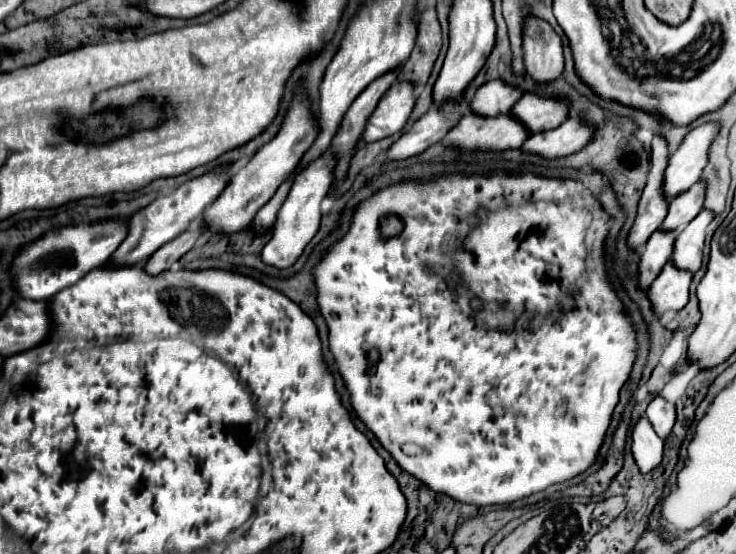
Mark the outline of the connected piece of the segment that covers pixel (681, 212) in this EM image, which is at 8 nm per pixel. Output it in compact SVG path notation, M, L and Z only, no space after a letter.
M695 183L689 191L671 199L671 203L667 207L667 217L663 219L659 229L679 233L689 221L693 221L699 215L699 211L703 209L703 199L705 199L703 183Z

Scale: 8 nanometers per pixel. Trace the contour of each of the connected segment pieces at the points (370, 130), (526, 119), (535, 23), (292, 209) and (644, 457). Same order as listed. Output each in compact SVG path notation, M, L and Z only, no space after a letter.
M395 81L381 97L377 109L367 121L363 141L379 141L383 137L399 133L415 105L415 85L411 81Z
M527 93L511 107L509 113L517 117L523 127L529 127L529 135L535 135L539 131L559 127L559 123L567 119L567 103Z
M527 19L523 33L525 69L537 83L555 81L563 71L561 37L541 19Z
M327 151L323 157L309 163L309 167L303 169L295 177L291 193L277 213L277 221L273 225L273 235L261 251L261 261L265 265L277 267L277 269L291 267L301 257L301 253L309 245L309 241L315 237L315 233L319 231L319 223L321 223L321 201L329 193L331 181L333 181L331 167L335 167L335 157L331 155L331 151Z
M641 417L635 423L631 439L633 439L631 451L633 451L633 457L639 465L639 469L643 473L655 469L663 455L663 439L659 439L659 435L655 435L655 429L651 427L647 417Z

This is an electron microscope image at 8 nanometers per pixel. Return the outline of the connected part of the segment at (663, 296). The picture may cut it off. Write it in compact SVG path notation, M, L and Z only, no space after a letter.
M669 261L661 275L649 287L649 301L653 313L661 319L665 311L681 311L689 301L691 273L679 271Z

